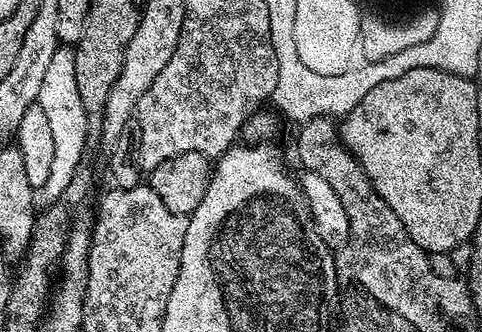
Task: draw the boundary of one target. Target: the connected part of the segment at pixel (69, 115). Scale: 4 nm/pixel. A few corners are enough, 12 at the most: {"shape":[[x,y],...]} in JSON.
{"shape":[[75,51],[53,55],[37,104],[53,135],[46,207],[61,199],[87,149]]}

